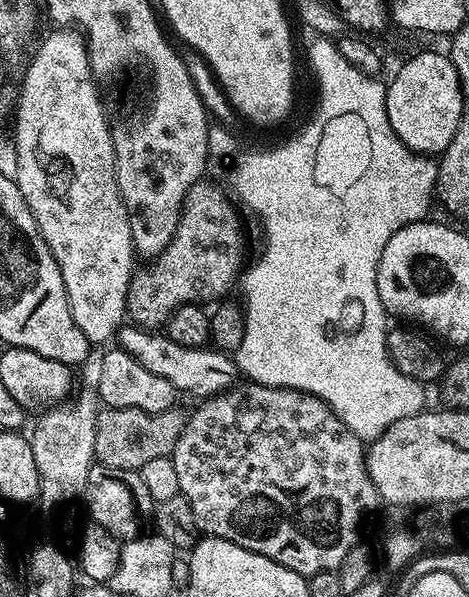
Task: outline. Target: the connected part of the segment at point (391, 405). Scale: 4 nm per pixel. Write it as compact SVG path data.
M317 38L309 48L309 64L317 75L317 88L321 91L321 101L318 102L318 112L314 114L313 121L298 134L294 140L273 148L270 152L249 152L246 156L236 156L237 140L232 136L228 127L213 126L209 130L209 160L212 163L221 164L225 176L229 179L231 187L237 191L236 199L246 204L251 211L257 212L261 224L265 227L265 249L261 257L248 265L244 273L245 300L243 299L243 311L245 314L245 333L243 342L239 342L235 353L236 371L246 381L254 384L266 384L276 388L294 388L300 392L310 392L327 404L332 412L354 432L363 442L377 440L389 427L403 418L413 416L422 411L425 404L426 385L419 380L412 380L407 374L397 369L393 360L387 354L385 345L385 333L387 331L387 313L383 302L379 298L379 286L377 285L377 267L379 258L383 258L383 246L391 242L391 238L403 226L415 224L426 219L429 212L429 203L435 200L435 189L437 186L436 159L428 155L413 152L400 140L391 130L391 122L387 118L385 109L386 85L380 84L377 78L361 72L361 70L347 59L343 58L337 49L336 43L329 38Z

